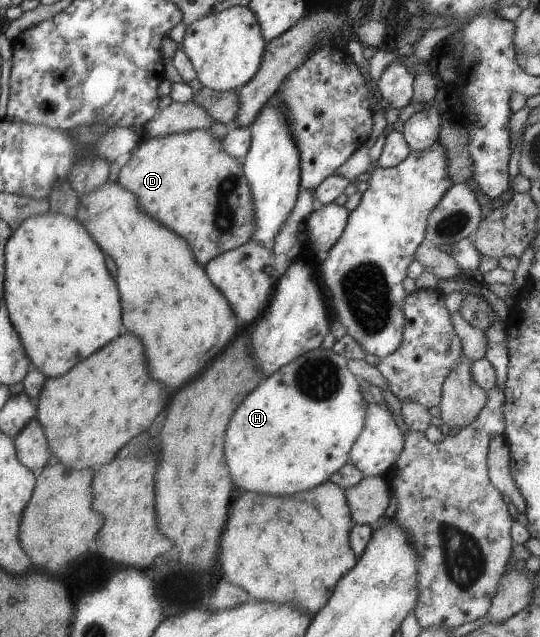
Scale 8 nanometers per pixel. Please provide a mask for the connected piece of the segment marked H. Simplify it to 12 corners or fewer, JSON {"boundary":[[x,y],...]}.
{"boundary":[[316,347],[236,408],[240,490],[308,490],[348,463],[367,402]]}

